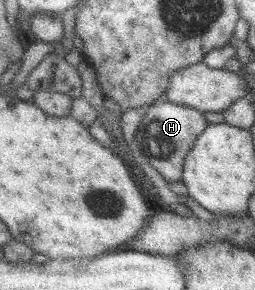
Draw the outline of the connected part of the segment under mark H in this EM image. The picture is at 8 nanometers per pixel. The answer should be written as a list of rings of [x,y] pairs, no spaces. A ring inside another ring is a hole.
[[[166,99],[151,106],[137,131],[137,140],[153,167],[170,182],[182,182],[188,153],[206,132],[206,113]]]

